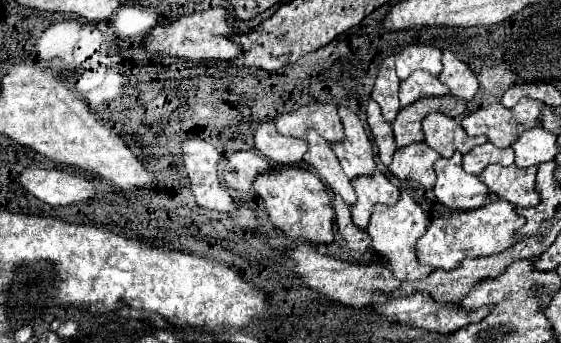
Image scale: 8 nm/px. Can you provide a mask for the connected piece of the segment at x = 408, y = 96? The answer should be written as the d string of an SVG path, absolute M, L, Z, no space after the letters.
M413 72L409 80L401 82L399 100L401 106L411 106L413 102L427 98L427 96L447 96L449 88L439 82L439 78L429 76L429 72Z

